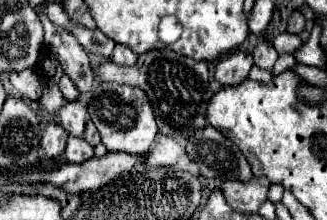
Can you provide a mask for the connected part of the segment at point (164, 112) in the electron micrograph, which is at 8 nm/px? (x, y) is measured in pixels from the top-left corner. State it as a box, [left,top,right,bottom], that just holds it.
[97,48,215,140]

